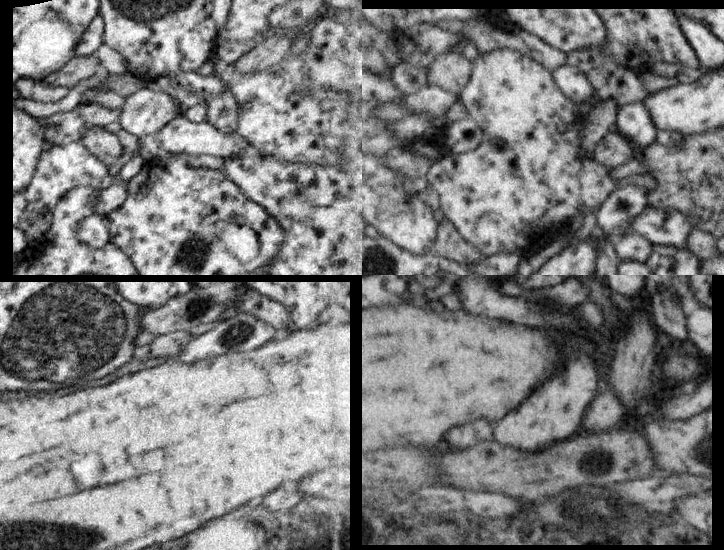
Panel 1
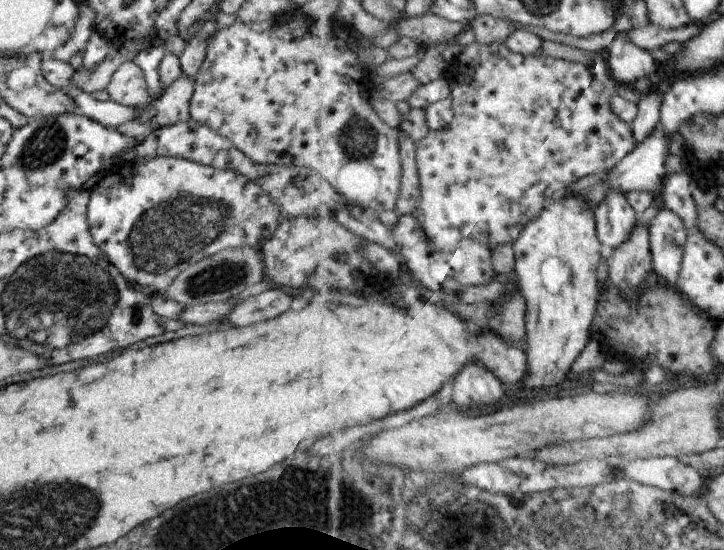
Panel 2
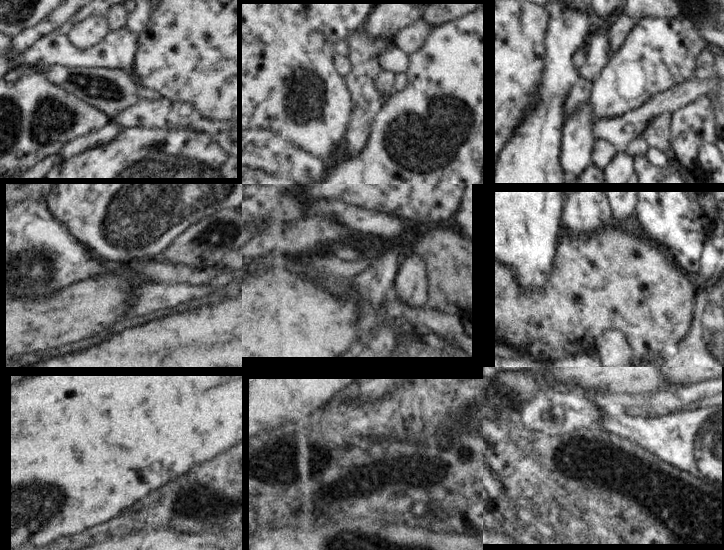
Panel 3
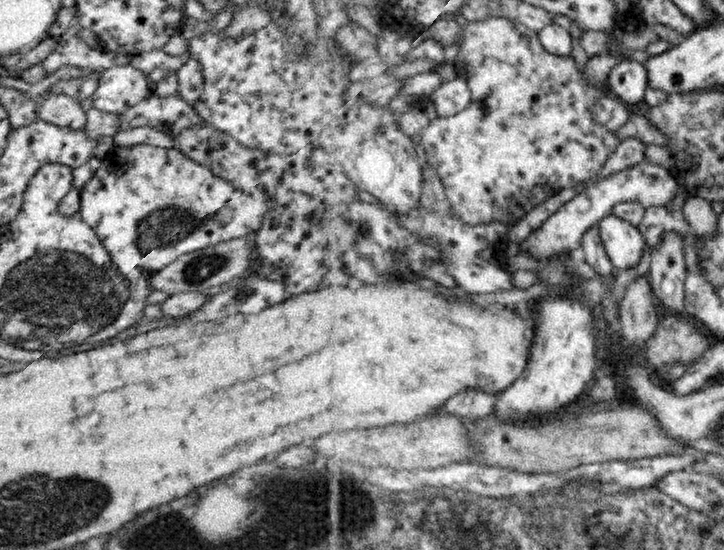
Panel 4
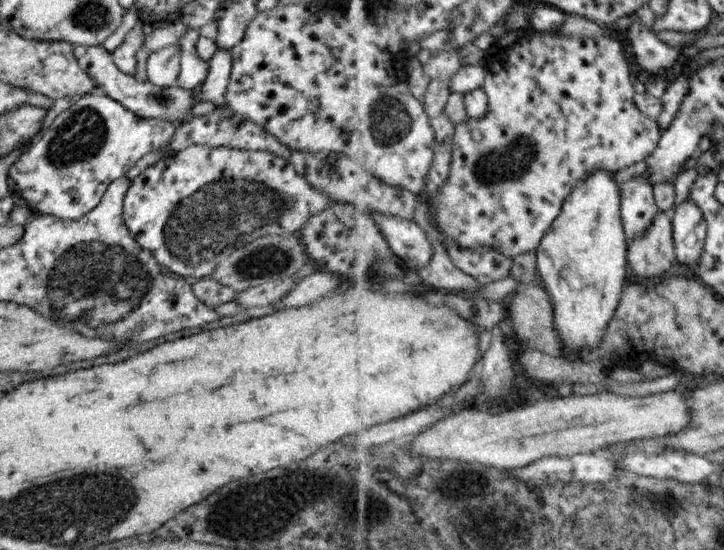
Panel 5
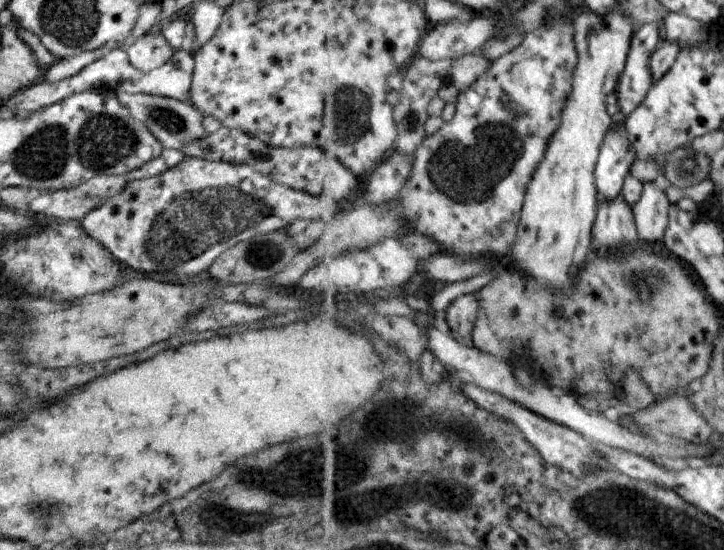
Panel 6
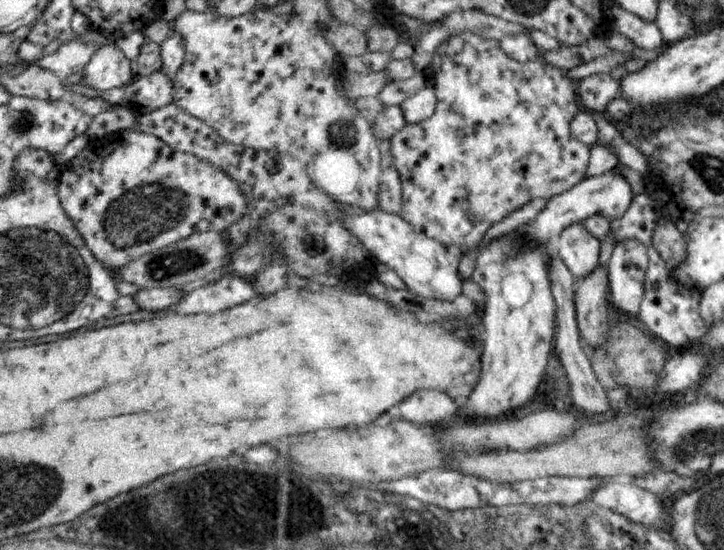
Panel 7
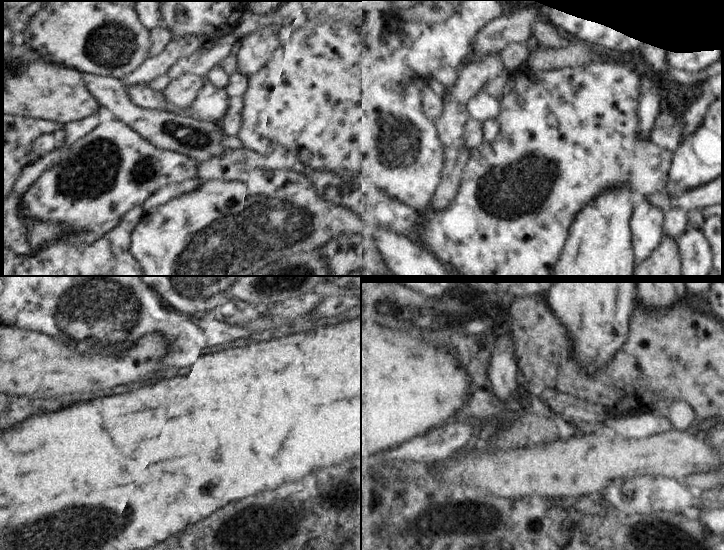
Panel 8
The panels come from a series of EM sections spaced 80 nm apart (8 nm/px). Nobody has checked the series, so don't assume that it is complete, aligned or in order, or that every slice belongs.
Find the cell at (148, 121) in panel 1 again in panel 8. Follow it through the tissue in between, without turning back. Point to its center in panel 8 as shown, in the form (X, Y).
(180, 93)

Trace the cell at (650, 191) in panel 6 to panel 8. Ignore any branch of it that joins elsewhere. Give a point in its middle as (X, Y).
(697, 256)

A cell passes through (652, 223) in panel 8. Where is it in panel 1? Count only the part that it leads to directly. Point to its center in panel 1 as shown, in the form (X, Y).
(625, 275)

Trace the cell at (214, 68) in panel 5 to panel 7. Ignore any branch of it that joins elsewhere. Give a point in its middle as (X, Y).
(145, 95)

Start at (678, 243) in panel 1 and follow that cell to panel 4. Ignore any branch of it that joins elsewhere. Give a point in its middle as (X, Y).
(647, 184)

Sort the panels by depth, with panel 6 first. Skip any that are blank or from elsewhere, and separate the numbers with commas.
6, 3, 8, 5, 2, 7, 4, 1

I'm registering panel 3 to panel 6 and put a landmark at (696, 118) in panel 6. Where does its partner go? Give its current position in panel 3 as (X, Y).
(659, 73)

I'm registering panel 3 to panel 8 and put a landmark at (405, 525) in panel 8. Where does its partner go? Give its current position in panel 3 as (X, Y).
(345, 483)

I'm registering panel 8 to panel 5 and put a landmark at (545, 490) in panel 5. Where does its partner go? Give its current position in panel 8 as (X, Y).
(548, 526)

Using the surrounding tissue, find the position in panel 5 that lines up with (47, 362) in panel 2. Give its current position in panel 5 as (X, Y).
(84, 350)

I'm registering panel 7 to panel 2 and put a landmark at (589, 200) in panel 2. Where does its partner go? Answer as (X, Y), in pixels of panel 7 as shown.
(551, 217)

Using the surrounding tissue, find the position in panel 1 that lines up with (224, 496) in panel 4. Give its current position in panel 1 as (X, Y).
(226, 534)

